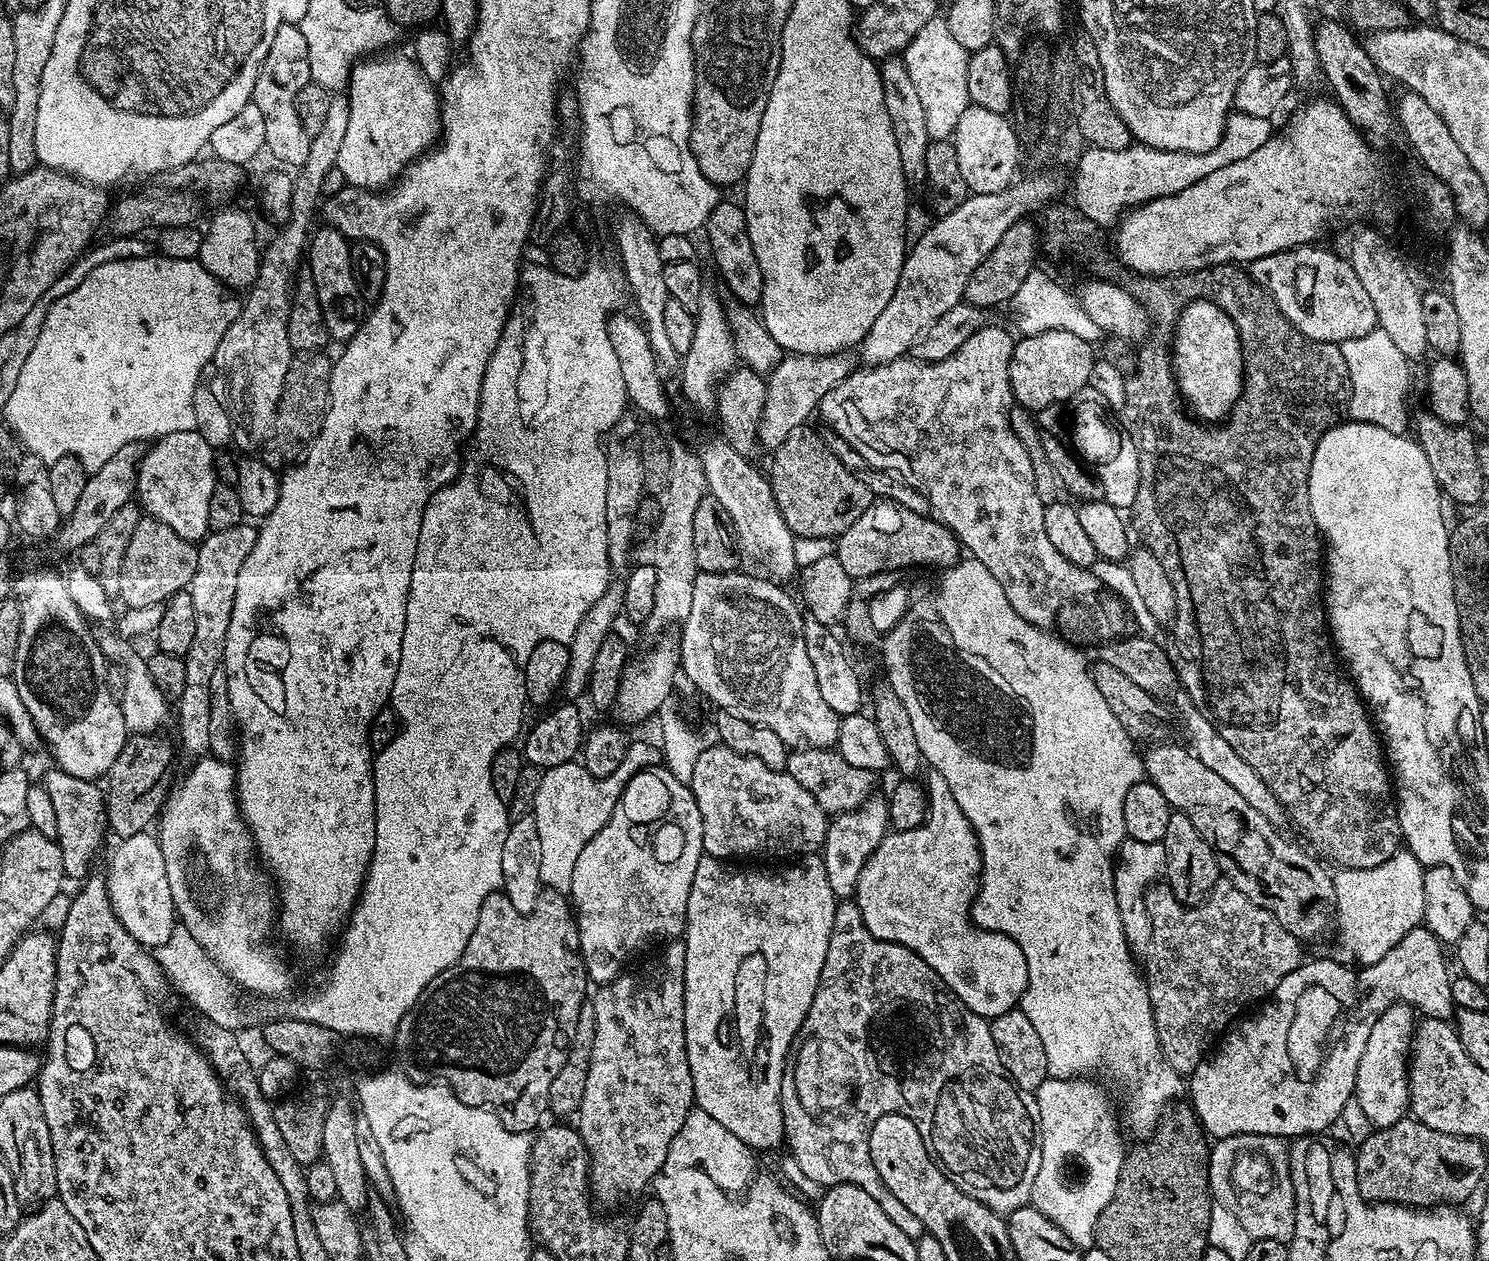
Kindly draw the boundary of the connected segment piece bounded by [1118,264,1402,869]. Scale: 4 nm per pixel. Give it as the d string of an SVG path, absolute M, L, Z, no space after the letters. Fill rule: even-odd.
M1216 264L1213 268L1201 268L1198 276L1202 282L1197 283L1196 289L1209 292L1210 300L1233 320L1236 329L1240 331L1240 344L1244 347L1244 383L1235 406L1226 417L1227 423L1223 426L1209 426L1186 411L1172 375L1169 349L1165 345L1163 348L1160 344L1152 344L1137 354L1136 369L1125 375L1126 398L1118 410L1120 423L1134 438L1140 463L1138 498L1131 506L1131 511L1136 512L1136 528L1144 539L1141 540L1143 547L1149 548L1157 556L1172 580L1180 580L1180 588L1188 584L1188 592L1192 592L1192 596L1196 596L1196 604L1200 604L1200 620L1204 620L1204 664L1208 664L1208 692L1212 692L1212 708L1216 708L1216 716L1220 716L1220 724L1216 728L1218 734L1222 734L1222 738L1226 738L1226 742L1238 750L1238 758L1242 758L1264 779L1266 786L1270 786L1274 798L1278 798L1285 813L1291 819L1293 816L1310 835L1317 836L1328 847L1337 865L1345 869L1381 866L1402 848L1398 800L1394 795L1394 780L1386 763L1381 737L1370 719L1369 709L1356 691L1355 683L1346 675L1330 639L1330 629L1326 623L1326 600L1322 595L1326 588L1326 552L1322 547L1322 533L1314 522L1308 493L1314 450L1318 450L1318 442L1328 431L1327 424L1336 420L1344 406L1347 377L1339 353L1340 345L1318 342L1298 331L1285 318L1282 310L1278 310L1267 288L1257 284L1243 267Z

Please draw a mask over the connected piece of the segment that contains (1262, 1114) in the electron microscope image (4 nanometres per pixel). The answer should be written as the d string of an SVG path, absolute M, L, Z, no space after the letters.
M1419 926L1406 933L1381 961L1374 962L1373 965L1368 967L1361 967L1357 970L1355 967L1333 958L1333 960L1312 960L1309 964L1308 961L1301 963L1298 970L1286 974L1286 978L1282 978L1282 982L1278 982L1278 986L1272 992L1272 995L1251 1013L1253 1016L1249 1020L1241 1019L1239 1022L1233 1023L1227 1029L1223 1039L1205 1055L1204 1059L1200 1061L1200 1065L1190 1074L1190 1092L1192 1088L1190 1103L1197 1118L1200 1119L1200 1125L1204 1127L1205 1133L1212 1138L1237 1136L1238 1134L1266 1134L1267 1136L1279 1136L1281 1138L1295 1138L1323 1133L1320 1132L1323 1128L1330 1127L1334 1122L1336 1124L1341 1119L1344 1107L1353 1099L1356 1091L1358 1062L1362 1062L1362 1050L1366 1050L1366 1038L1370 1038L1370 1030L1374 1030L1374 1022L1378 1022L1378 1018L1388 1007L1400 1001L1412 1005L1413 1009L1418 1010L1421 1017L1429 1016L1446 1021L1453 1019L1454 1003L1451 996L1453 977L1450 973L1448 974L1448 964L1444 961L1443 950L1445 951L1440 939L1427 926Z

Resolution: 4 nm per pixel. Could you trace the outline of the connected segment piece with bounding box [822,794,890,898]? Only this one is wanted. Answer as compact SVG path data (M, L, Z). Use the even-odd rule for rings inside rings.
M879 794L873 795L855 812L842 812L831 817L828 833L824 835L822 859L826 878L830 878L830 890L834 890L837 898L855 897L862 866L866 866L866 858L870 858L889 828L888 801Z

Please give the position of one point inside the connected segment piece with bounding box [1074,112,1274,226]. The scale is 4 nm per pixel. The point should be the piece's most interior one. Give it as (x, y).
(1107, 181)

